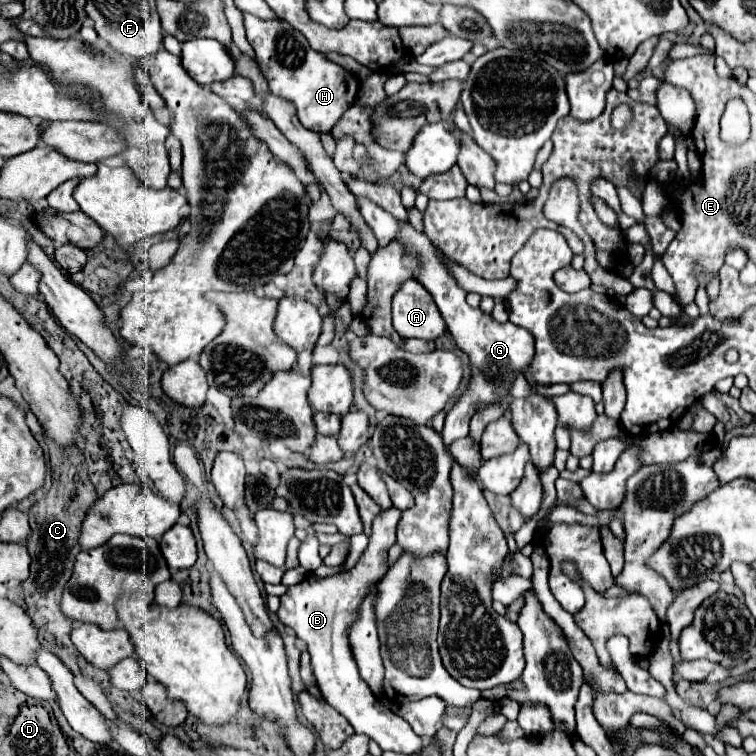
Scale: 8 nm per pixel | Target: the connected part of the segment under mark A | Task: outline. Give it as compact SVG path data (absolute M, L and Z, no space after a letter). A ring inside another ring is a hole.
M412 278L394 294L392 320L396 332L404 338L436 340L446 332L446 324L438 306L432 302L432 296Z

